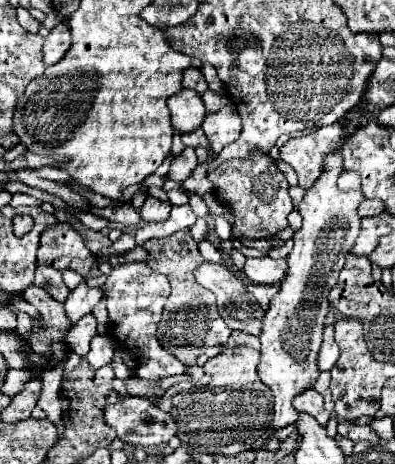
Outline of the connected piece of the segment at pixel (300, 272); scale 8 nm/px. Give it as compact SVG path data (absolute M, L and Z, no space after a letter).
M334 153L326 159L324 175L308 189L298 205L304 223L292 237L294 247L286 259L288 273L262 319L262 359L258 365L258 377L274 393L274 429L292 425L298 419L298 411L292 407L292 397L312 387L320 373L316 355L322 343L324 319L328 315L326 295L338 281L338 273L344 267L344 255L354 247L358 237L360 215L356 209L364 197L360 191L344 193L338 189L336 179L340 171L342 157Z

